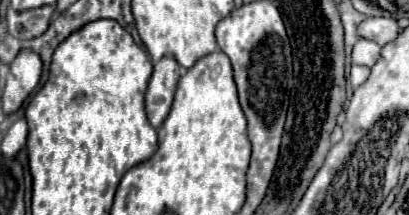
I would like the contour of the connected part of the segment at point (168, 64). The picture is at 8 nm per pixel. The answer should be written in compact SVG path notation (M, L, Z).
M163 57L153 67L153 75L149 79L149 87L145 93L145 109L147 109L149 123L155 129L169 115L179 77L181 77L181 67L173 57Z

